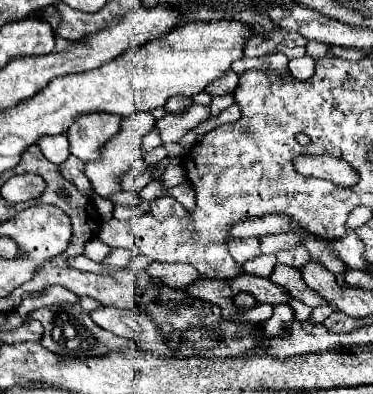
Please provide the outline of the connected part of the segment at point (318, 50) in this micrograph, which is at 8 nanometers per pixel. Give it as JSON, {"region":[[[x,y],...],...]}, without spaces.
{"region":[[[307,42],[307,54],[313,56],[315,60],[319,60],[329,54],[329,46],[323,42]]]}

